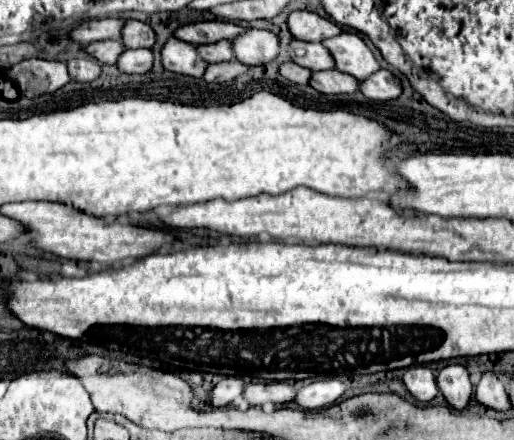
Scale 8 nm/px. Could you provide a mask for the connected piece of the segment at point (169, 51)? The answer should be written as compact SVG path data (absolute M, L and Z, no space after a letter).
M168 38L160 54L162 54L162 66L170 72L200 78L206 70L206 62L196 54L196 48L178 38Z

